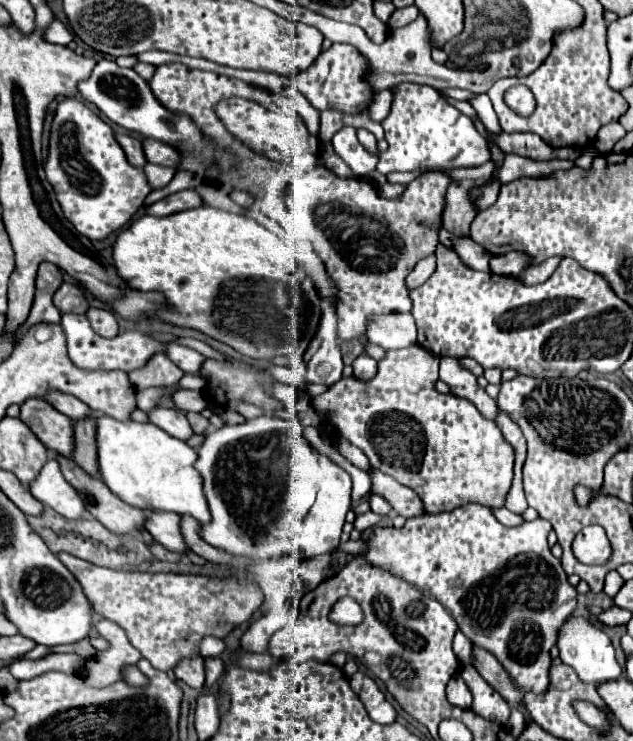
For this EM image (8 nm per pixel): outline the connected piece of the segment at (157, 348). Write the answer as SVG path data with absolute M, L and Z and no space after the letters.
M66 313L62 315L60 321L66 337L68 337L68 355L74 361L74 365L78 365L80 369L120 369L120 371L134 371L134 369L142 369L154 355L158 353L166 353L166 343L152 339L146 333L140 331L126 331L122 335L116 335L112 339L102 339L100 335L96 335L90 327L90 321L86 315L76 315L76 313Z

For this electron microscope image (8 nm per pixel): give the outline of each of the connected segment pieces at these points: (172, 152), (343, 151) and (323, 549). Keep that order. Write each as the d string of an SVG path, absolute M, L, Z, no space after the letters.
M144 139L142 147L144 147L144 155L150 163L164 165L164 167L178 167L180 155L172 145L168 147L168 143L162 143L156 139Z
M342 127L334 137L332 137L334 151L348 163L348 167L360 175L366 177L376 169L378 155L366 151L360 141L358 141L357 130L354 127Z
M254 417L238 425L224 425L222 429L206 433L198 449L196 471L202 477L204 495L210 507L210 521L200 525L200 537L232 555L242 555L252 561L272 559L296 553L298 557L316 557L330 553L340 543L342 525L350 511L350 475L330 457L318 453L302 435L280 431L276 417Z

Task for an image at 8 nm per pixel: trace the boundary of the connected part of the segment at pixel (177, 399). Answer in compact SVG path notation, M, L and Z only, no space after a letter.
M186 389L174 393L174 403L180 411L204 411L208 405L206 399L202 397L202 391L186 391Z

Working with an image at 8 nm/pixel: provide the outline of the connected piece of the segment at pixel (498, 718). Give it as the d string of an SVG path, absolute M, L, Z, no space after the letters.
M470 663L462 667L460 675L464 677L466 685L472 691L472 697L474 697L472 709L484 719L506 725L508 717L510 717L510 707L508 707L506 699L502 699L502 695L498 695L498 691L494 691L494 687L490 687Z

